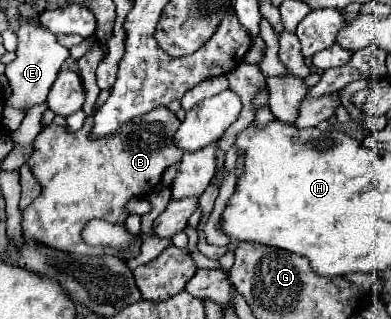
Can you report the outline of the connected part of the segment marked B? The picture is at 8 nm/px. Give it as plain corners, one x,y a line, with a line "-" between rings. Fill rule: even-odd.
167,107
153,109
145,113
145,117
135,117
129,125
121,125
121,133
101,137
101,141
93,141
93,137
89,137
89,129
93,129
93,119
89,117
77,133
69,133
65,126
55,123
47,125
37,135
35,149
27,159
29,169
33,169
33,177
37,177
41,185
41,195
23,211
23,235
67,253
115,255
123,261
137,257
141,241
137,241
133,249
93,247
85,245
81,229
91,219
125,225
129,215
125,205
133,197
147,195
169,167
179,165
183,149
173,145
179,125
179,117

